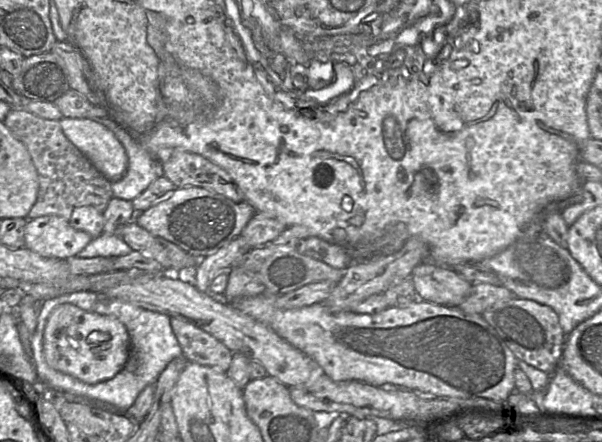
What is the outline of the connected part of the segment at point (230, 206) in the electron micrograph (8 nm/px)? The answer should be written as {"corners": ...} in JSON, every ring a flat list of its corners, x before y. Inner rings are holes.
{"corners":[[187,186,176,188,170,196,139,213,135,222,155,237,174,243,191,255,207,257,238,237,255,214,256,210,246,200,236,203,214,191]]}

